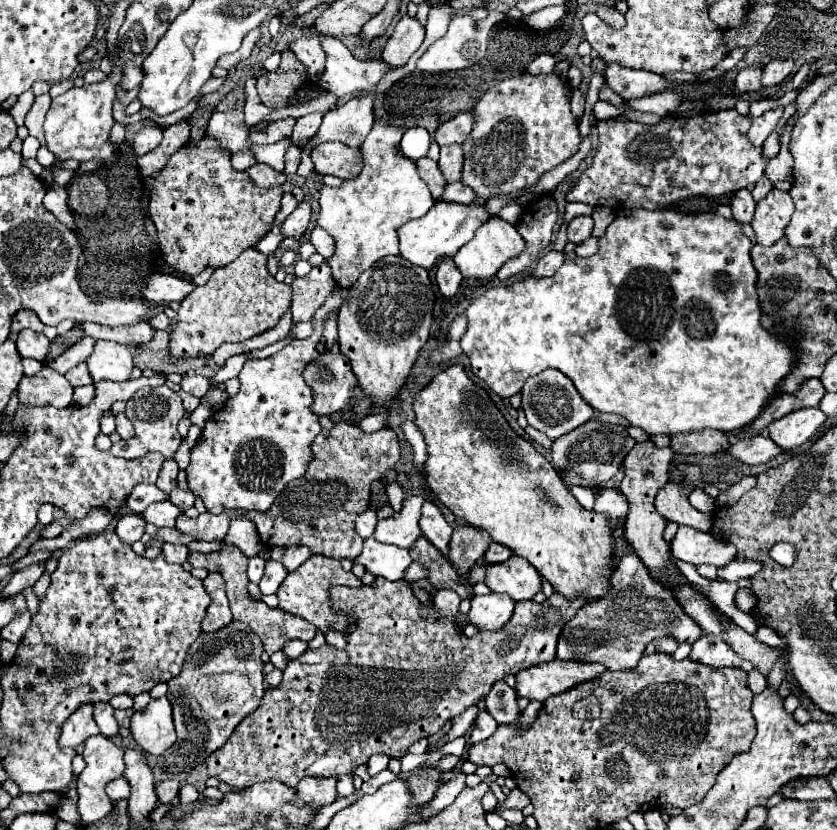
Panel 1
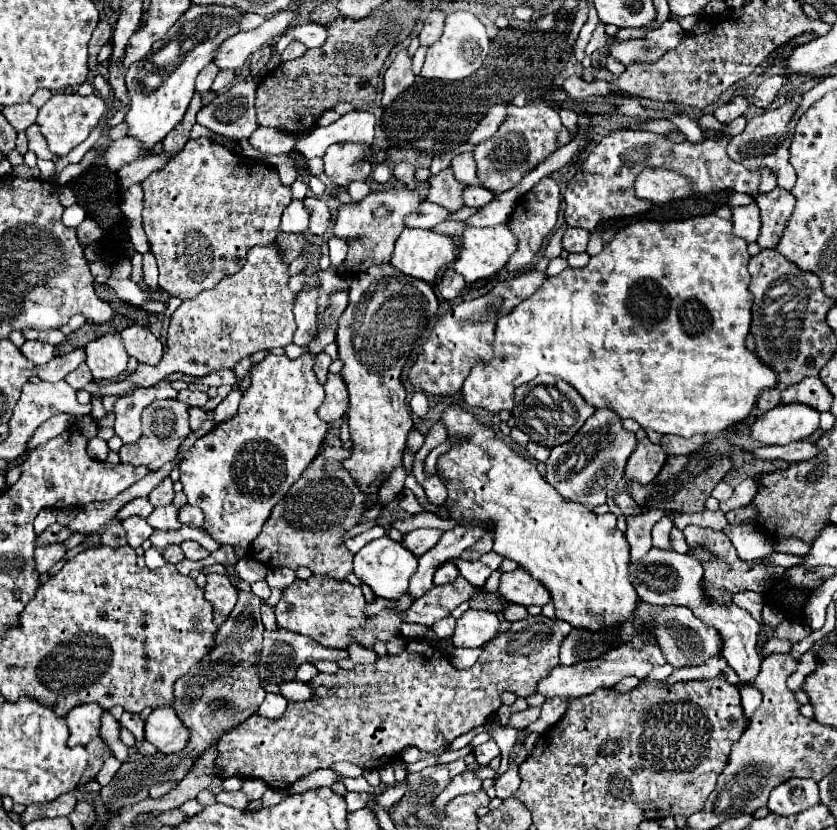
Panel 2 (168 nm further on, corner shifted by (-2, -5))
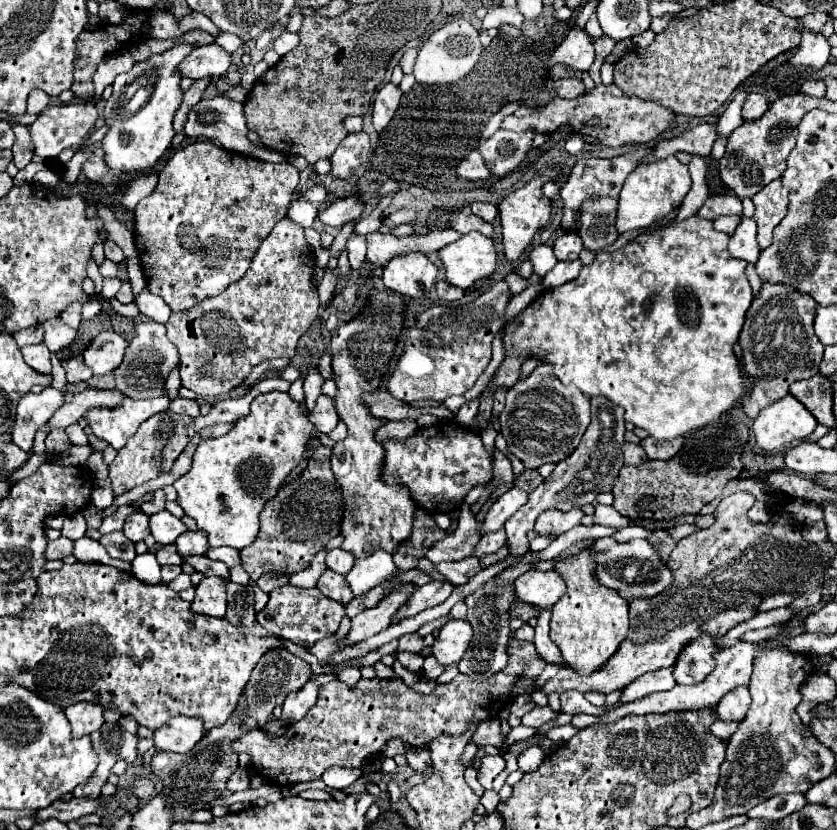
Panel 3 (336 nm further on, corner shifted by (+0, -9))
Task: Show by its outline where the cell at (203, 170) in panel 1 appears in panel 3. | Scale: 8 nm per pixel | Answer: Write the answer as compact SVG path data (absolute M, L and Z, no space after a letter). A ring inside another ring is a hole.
M205 140L191 142L191 144L185 144L185 146L177 148L175 154L163 166L163 170L159 172L159 182L157 182L155 190L135 206L135 246L137 246L137 254L139 254L139 260L141 260L145 278L147 278L149 292L155 294L155 296L159 296L159 298L163 298L165 304L173 312L181 312L181 310L189 310L191 306L195 306L197 302L201 302L201 300L205 300L209 296L221 294L229 284L233 284L239 278L243 278L243 274L247 272L247 268L251 264L251 258L257 252L259 244L269 236L269 232L273 230L273 226L281 218L287 216L287 210L291 208L291 202L293 202L291 196L297 190L297 184L299 184L299 170L293 164L289 164L289 162L273 164L273 162L257 160L257 158L251 158L251 156L245 156L245 154L239 154L239 152L217 148L215 144L205 142Z

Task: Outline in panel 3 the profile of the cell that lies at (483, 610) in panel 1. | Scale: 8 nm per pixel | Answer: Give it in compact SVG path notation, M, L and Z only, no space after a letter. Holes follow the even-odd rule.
M449 620L435 636L431 656L443 666L455 664L465 654L465 648L469 646L469 636L473 636L473 628L469 628L467 620Z

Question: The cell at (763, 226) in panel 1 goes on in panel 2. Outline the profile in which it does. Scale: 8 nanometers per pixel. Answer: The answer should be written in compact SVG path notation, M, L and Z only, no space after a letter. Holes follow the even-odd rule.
M775 188L767 194L757 194L755 202L761 208L761 234L757 244L761 248L775 248L793 214L795 196L783 188Z

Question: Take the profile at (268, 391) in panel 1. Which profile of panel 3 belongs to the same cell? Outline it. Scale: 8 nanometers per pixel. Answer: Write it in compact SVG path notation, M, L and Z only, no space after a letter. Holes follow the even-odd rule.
M269 392L261 394L253 400L251 412L241 418L229 434L213 440L203 440L195 452L193 458L193 468L181 476L177 482L173 482L177 494L179 494L179 504L185 510L187 516L191 516L201 532L205 532L209 546L219 548L219 546L231 546L231 548L245 548L249 546L257 532L259 532L259 512L263 510L265 502L277 494L277 488L283 484L287 474L299 464L303 458L305 446L313 436L313 424L307 420L307 412L303 412L289 394L283 392Z

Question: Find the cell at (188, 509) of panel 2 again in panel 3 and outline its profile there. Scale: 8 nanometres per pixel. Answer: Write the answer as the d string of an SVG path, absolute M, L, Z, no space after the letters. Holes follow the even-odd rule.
M197 530L197 532L185 532L183 536L177 538L175 546L177 546L177 554L181 558L187 558L187 556L205 556L207 550L209 550L209 544L205 540L205 534L201 534L201 530Z

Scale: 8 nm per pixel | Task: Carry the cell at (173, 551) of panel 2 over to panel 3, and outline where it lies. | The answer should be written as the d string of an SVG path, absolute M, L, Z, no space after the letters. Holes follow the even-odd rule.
M167 544L167 546L157 548L155 550L155 556L157 556L157 562L159 564L175 564L175 566L183 564L181 556L177 556L177 552L175 552L175 544Z

